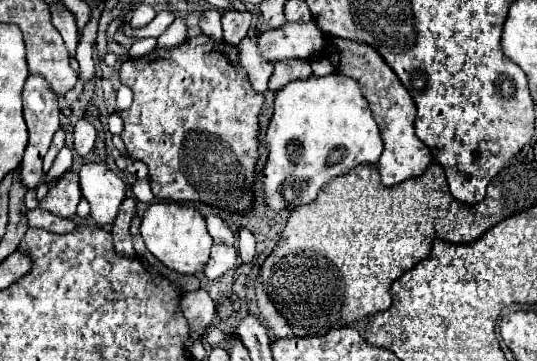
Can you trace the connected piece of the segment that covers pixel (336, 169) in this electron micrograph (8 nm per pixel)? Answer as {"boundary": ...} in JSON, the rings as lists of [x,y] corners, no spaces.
{"boundary":[[[330,73],[326,77],[308,77],[304,81],[294,81],[276,93],[274,115],[266,129],[266,149],[268,157],[264,171],[260,173],[260,181],[264,185],[264,201],[268,209],[280,213],[312,203],[326,183],[330,183],[338,175],[346,175],[358,163],[378,163],[382,155],[382,139],[358,83],[344,75]]]}

